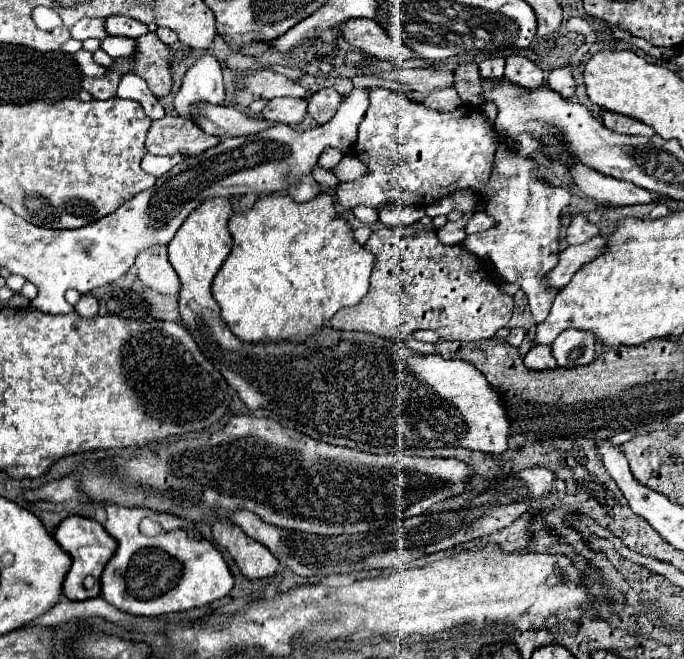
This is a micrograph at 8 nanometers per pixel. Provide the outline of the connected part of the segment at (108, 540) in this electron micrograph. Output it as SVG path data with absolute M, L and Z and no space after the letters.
M68 516L66 520L62 520L54 530L54 538L62 546L62 550L66 550L72 558L72 566L64 578L66 598L70 600L96 598L100 594L102 568L106 566L110 556L116 552L116 540L104 530L102 524L84 516Z

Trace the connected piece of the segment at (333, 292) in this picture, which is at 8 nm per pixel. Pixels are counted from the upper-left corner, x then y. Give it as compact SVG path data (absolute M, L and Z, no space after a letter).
M320 192L314 200L296 204L286 194L258 198L244 214L228 220L234 248L214 278L212 294L222 308L224 322L246 342L306 340L318 326L324 326L340 308L356 306L370 288L374 256L354 240L352 226L338 216L334 196Z

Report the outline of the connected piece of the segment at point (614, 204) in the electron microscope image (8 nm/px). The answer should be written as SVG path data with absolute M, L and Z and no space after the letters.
M574 156L570 160L572 160L572 166L570 166L568 174L574 180L574 184L578 186L578 190L582 194L598 200L600 204L604 204L608 208L618 208L618 206L652 202L650 192L646 192L630 182L622 182L622 180L604 176L604 174L596 172L594 168L588 168L586 164L578 162Z

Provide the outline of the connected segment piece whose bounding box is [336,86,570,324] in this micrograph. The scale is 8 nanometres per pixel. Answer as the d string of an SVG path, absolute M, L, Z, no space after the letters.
M378 86L368 88L368 96L370 106L360 122L356 148L360 148L358 158L368 164L370 172L356 182L338 184L340 206L352 210L358 204L366 204L378 210L390 200L431 204L464 188L480 192L486 196L486 214L494 216L498 224L476 234L476 238L466 238L464 248L478 258L490 260L506 282L520 284L532 304L530 310L536 324L544 322L560 292L546 284L546 276L558 264L560 212L568 204L570 192L540 182L536 164L508 152L504 138L488 130L474 106L438 112L408 100L400 92Z

